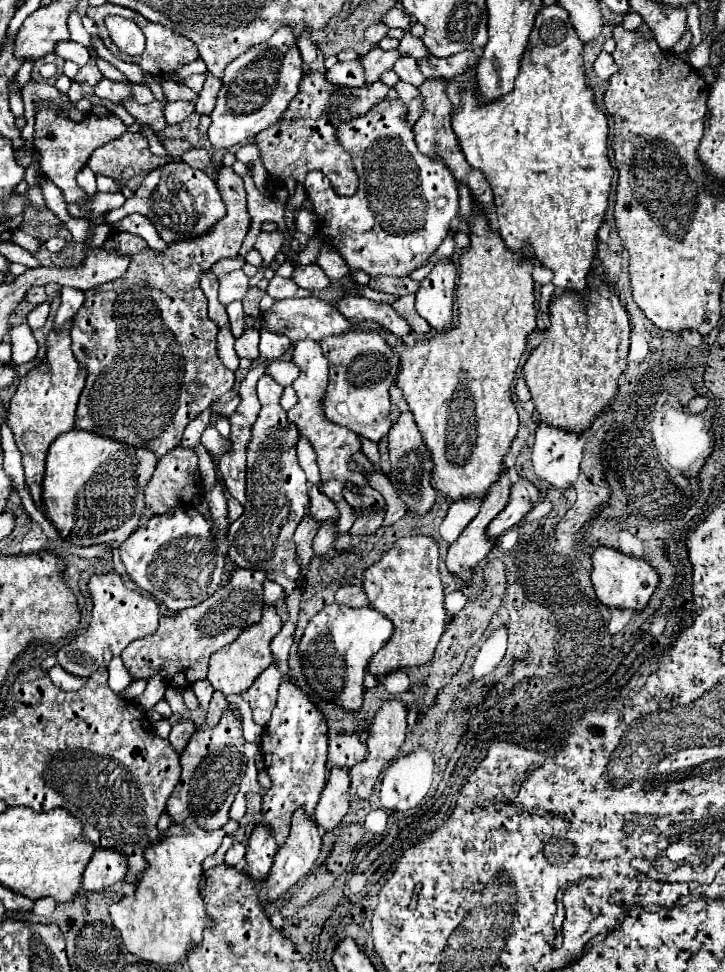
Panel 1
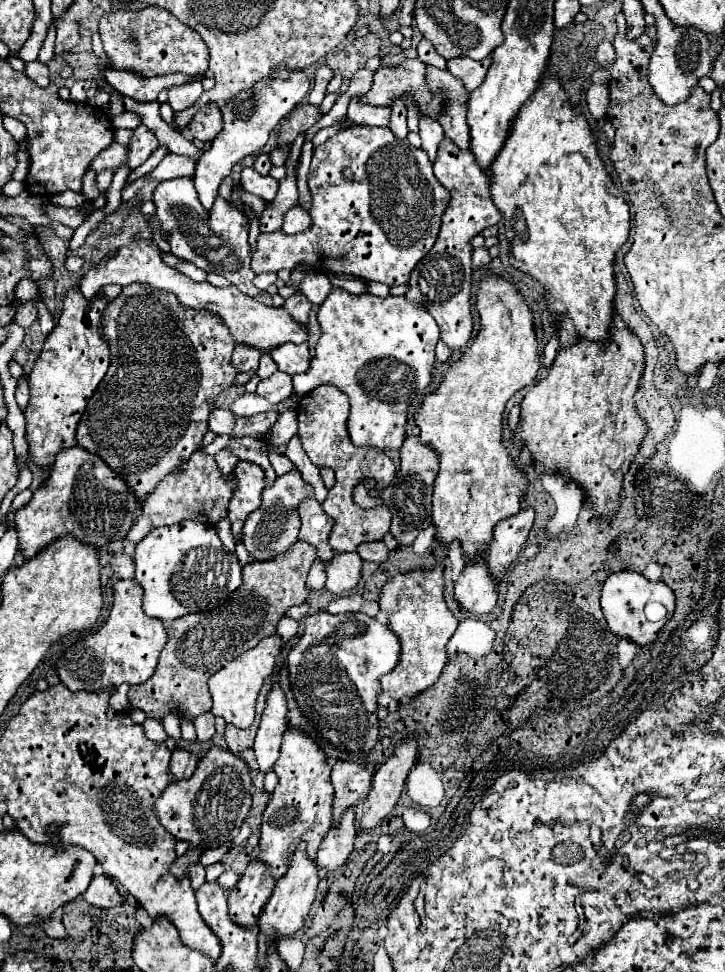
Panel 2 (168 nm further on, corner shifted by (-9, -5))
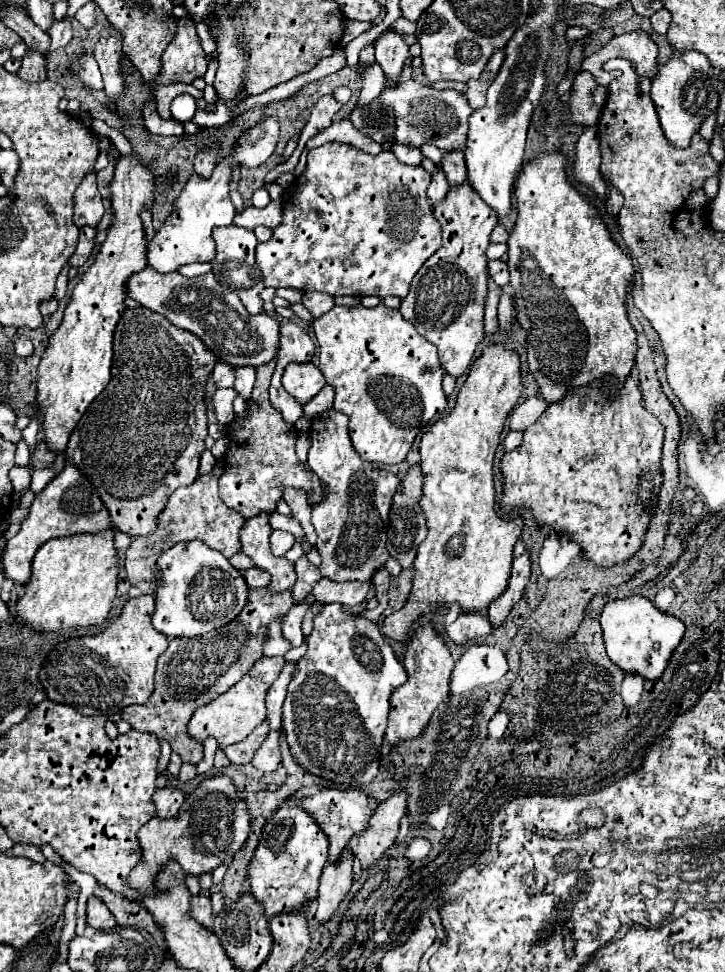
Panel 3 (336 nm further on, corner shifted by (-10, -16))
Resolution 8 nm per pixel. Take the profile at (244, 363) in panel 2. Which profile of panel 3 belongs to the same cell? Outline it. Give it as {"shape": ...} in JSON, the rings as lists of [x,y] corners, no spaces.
{"shape":[[[218,362],[218,364],[214,366],[212,378],[214,378],[214,382],[216,382],[220,388],[232,388],[232,386],[234,386],[234,380],[236,380],[236,376],[234,376],[234,366],[230,366],[230,364],[226,364],[226,362]]]}

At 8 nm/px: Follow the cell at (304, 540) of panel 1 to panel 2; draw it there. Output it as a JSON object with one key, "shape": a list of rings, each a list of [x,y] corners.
{"shape":[[[297,541],[291,545],[287,553],[281,557],[275,557],[271,561],[253,561],[243,567],[243,583],[239,589],[233,591],[231,599],[217,609],[209,613],[195,613],[185,615],[181,619],[175,619],[167,623],[167,643],[159,655],[157,669],[149,681],[143,685],[133,685],[129,689],[129,703],[133,709],[141,709],[149,719],[161,721],[167,713],[173,713],[177,717],[195,719],[201,713],[207,713],[211,707],[211,697],[207,689],[207,681],[213,673],[217,673],[221,667],[225,667],[229,661],[233,661],[237,655],[245,653],[247,649],[253,649],[261,639],[275,635],[275,627],[279,619],[285,615],[285,611],[293,605],[301,605],[309,599],[309,589],[305,587],[307,573],[315,561],[315,549],[309,543]]]}

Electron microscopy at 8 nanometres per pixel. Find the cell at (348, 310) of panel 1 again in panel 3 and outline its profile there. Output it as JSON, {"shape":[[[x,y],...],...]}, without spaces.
{"shape":[[[362,304],[354,308],[334,306],[326,316],[316,318],[312,328],[320,346],[320,372],[326,384],[336,392],[334,408],[350,418],[350,438],[358,456],[366,462],[380,464],[402,462],[420,428],[446,410],[446,394],[442,390],[444,370],[434,344],[420,336],[414,324],[402,318],[400,310],[392,310],[384,304],[376,308],[364,308]]]}

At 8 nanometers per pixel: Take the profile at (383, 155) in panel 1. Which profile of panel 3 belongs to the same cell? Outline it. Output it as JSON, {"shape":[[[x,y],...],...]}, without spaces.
{"shape":[[[328,142],[320,148],[314,148],[308,152],[308,164],[306,170],[294,178],[294,182],[284,190],[282,196],[282,208],[284,208],[284,220],[278,228],[274,228],[274,234],[268,242],[262,242],[256,246],[256,266],[262,272],[262,280],[264,286],[272,286],[272,288],[296,288],[302,292],[308,290],[318,290],[318,292],[326,292],[332,296],[378,296],[378,298],[386,298],[386,296],[398,296],[404,298],[410,286],[410,280],[416,276],[416,272],[420,270],[420,266],[442,246],[440,240],[440,224],[434,216],[434,208],[430,204],[430,198],[426,194],[430,184],[430,174],[422,168],[422,166],[408,166],[402,164],[394,152],[382,150],[380,154],[372,156],[366,154],[354,146],[348,144],[340,144],[340,142]]]}

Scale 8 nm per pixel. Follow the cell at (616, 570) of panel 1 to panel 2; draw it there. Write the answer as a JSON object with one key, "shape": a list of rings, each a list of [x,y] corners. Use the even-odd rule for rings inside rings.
{"shape":[[[621,571],[621,573],[613,573],[607,577],[603,589],[601,589],[601,609],[607,621],[607,627],[611,629],[613,635],[621,637],[621,639],[629,639],[633,643],[637,643],[639,647],[649,647],[655,643],[659,629],[673,617],[675,611],[675,595],[673,591],[665,585],[665,583],[651,583],[647,577],[633,573],[633,571]],[[649,601],[659,601],[665,605],[667,609],[667,617],[665,621],[659,623],[649,623],[645,619],[645,605]]]}

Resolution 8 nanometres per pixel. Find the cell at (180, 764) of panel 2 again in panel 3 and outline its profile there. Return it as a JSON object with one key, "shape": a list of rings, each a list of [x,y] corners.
{"shape":[[[164,786],[164,788],[158,788],[154,792],[154,804],[156,804],[156,816],[162,816],[162,818],[172,818],[178,814],[182,802],[184,802],[186,794],[184,790],[180,788],[174,788],[174,786]]]}

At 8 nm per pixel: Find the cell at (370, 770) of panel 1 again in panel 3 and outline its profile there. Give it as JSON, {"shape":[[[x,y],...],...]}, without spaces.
{"shape":[[[396,792],[382,800],[370,818],[370,826],[350,838],[348,848],[360,860],[362,868],[378,862],[378,858],[394,844],[400,818],[406,812],[406,792]]]}

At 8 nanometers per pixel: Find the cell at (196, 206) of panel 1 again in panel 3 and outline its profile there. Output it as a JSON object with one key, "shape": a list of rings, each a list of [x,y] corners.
{"shape":[[[222,226],[222,228],[214,228],[212,238],[216,242],[216,258],[212,264],[212,274],[218,276],[218,280],[222,282],[222,286],[234,290],[242,304],[246,306],[246,310],[250,314],[260,314],[262,312],[262,298],[260,292],[264,290],[262,284],[262,272],[258,272],[258,266],[254,262],[254,250],[256,250],[256,236],[252,230],[248,228],[238,228],[238,226]]]}

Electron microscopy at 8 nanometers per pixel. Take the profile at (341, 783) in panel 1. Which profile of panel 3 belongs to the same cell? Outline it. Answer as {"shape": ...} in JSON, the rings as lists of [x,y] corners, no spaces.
{"shape":[[[344,850],[338,862],[330,862],[324,866],[322,878],[320,878],[320,888],[318,888],[318,910],[316,910],[316,920],[324,922],[332,916],[332,912],[338,908],[342,898],[352,886],[352,862],[354,856],[350,850]]]}

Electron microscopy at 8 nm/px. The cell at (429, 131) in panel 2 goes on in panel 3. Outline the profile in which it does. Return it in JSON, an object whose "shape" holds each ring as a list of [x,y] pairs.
{"shape":[[[436,164],[436,170],[432,172],[432,182],[428,186],[428,194],[430,194],[430,200],[432,200],[432,206],[442,200],[442,196],[446,196],[448,192],[448,180],[444,176],[444,170],[440,164]]]}

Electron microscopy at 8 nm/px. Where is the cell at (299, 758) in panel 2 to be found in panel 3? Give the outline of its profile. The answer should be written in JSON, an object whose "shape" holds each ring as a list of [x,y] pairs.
{"shape":[[[302,798],[284,800],[264,824],[262,838],[250,860],[248,884],[252,896],[264,904],[266,916],[302,910],[304,902],[318,896],[318,880],[328,860],[328,840],[310,812],[298,806]]]}

